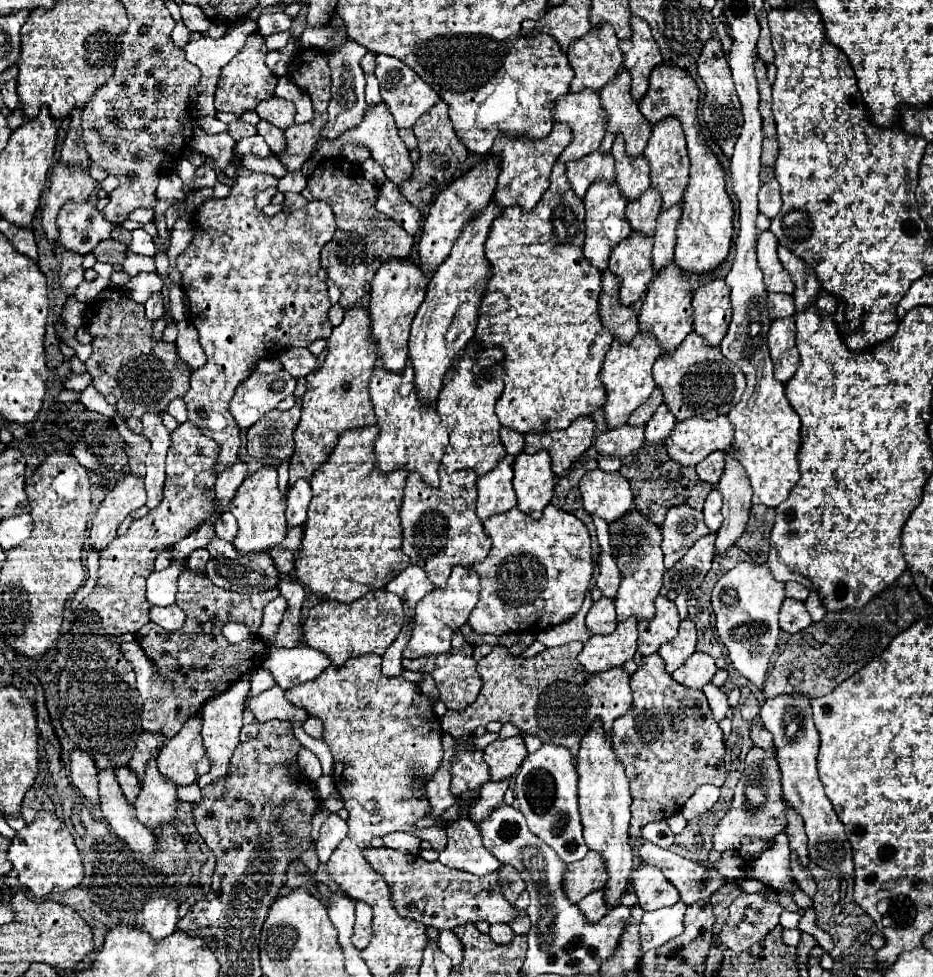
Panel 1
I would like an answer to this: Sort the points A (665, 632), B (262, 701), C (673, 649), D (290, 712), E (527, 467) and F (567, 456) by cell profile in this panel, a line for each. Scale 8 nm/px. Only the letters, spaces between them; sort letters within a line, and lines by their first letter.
A
B D
C
E
F

